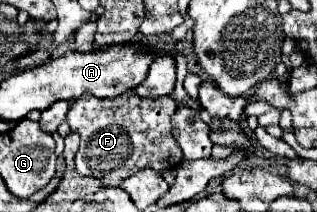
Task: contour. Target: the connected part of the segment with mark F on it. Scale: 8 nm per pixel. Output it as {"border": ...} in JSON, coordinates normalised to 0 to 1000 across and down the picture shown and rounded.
{"border":[[[394,434],[344,472],[300,453],[243,462],[211,538],[224,623],[256,642],[256,689],[237,736],[243,811],[312,840],[331,887],[363,887],[382,849],[451,792],[514,811],[558,783],[577,755],[577,717],[539,632],[539,547],[552,519],[558,491],[539,453],[457,472],[426,434]]]}

